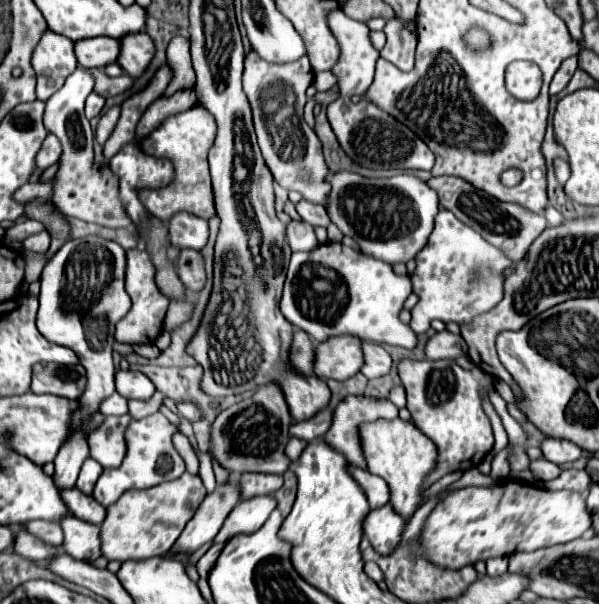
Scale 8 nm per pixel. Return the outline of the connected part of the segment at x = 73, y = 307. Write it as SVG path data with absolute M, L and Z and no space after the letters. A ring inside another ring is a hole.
M84 237L70 239L68 243L64 243L42 271L42 291L36 327L48 341L72 349L78 355L88 377L86 389L78 399L78 407L70 415L72 431L68 435L68 441L62 443L54 459L54 483L60 489L74 487L78 471L88 457L84 425L94 413L98 413L100 403L114 393L114 325L130 311L132 305L128 293L124 291L124 269L126 251L120 245L100 237Z

